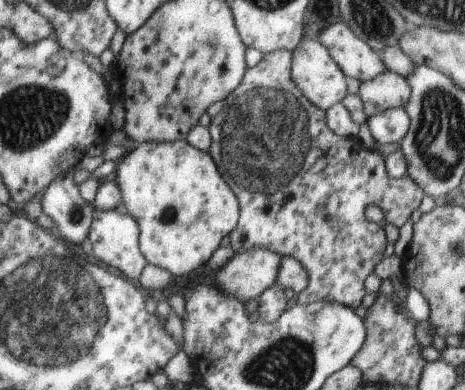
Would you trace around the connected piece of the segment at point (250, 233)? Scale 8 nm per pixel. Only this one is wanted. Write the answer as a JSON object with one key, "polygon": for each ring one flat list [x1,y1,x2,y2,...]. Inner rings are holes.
{"polygon":[[287,49,276,50,266,54,259,64,253,68,247,68,242,83,224,100,224,109,211,118,209,134,211,135,210,157,216,164,220,176,231,186,239,203,239,220,236,228,232,230,230,246,235,254,248,251,254,247,265,247,282,256,293,257,304,266,308,272,308,287,298,294,298,304,308,305,314,301,335,301,337,304,356,309,361,306,365,290,365,281,373,273,375,267,384,259,384,251,387,244,384,225,392,223,398,229,408,220,416,217,425,192,410,176,400,179,391,179,385,168,385,160,376,152,371,152,364,146,358,137,343,138,330,131,327,126,325,112,311,103,299,92,291,78,292,52],[374,204,382,209,385,216,384,225,369,222,365,216,365,208]]}

